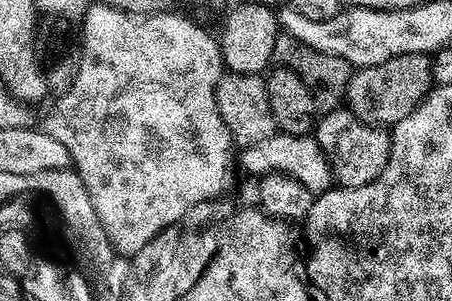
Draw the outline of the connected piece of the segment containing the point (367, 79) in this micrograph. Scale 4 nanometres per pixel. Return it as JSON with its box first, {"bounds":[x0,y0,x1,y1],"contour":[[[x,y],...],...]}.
{"bounds":[345,53,432,126],"contour":[[[421,53],[401,54],[381,65],[360,67],[351,77],[345,104],[361,122],[383,126],[386,125],[387,112],[399,107],[403,110],[415,108],[432,87],[431,60]]]}

